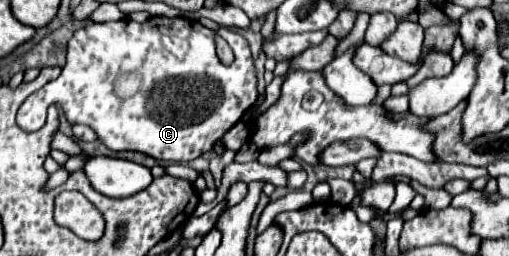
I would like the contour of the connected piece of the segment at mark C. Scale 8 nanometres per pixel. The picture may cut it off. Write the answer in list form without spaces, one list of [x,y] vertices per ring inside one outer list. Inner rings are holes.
[[[150,17],[144,23],[132,19],[120,19],[112,23],[88,23],[74,33],[68,43],[66,65],[58,79],[50,81],[36,93],[32,93],[20,106],[17,125],[26,132],[35,132],[45,124],[47,109],[50,105],[60,105],[66,119],[76,125],[90,125],[98,139],[112,151],[140,151],[160,161],[182,161],[188,163],[212,149],[222,135],[232,129],[240,117],[258,99],[258,79],[256,67],[250,53],[248,41],[228,27],[212,31],[198,21],[176,17]],[[214,37],[224,37],[236,59],[230,67],[222,65],[216,55]],[[122,73],[136,73],[142,77],[138,93],[130,99],[120,99],[114,95],[114,81]]]

